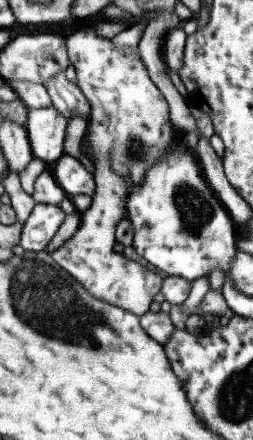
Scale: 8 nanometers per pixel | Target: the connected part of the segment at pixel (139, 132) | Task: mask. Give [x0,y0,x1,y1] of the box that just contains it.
[49,27,180,316]

